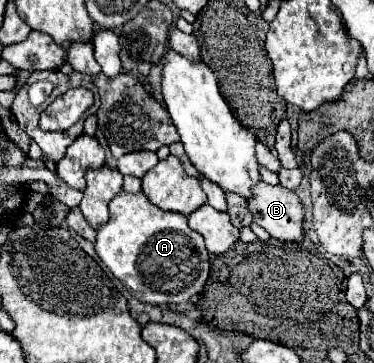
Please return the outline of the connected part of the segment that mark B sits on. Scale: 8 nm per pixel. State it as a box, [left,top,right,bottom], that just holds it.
[248,182,304,244]

